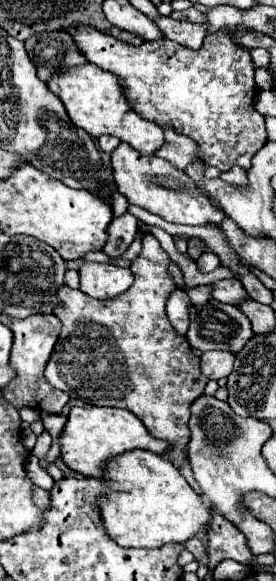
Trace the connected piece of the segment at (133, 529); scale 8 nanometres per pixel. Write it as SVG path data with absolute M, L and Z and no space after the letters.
M148 450L124 452L108 462L104 480L112 482L108 496L100 500L106 534L124 548L160 548L164 544L182 544L204 532L210 524L210 508L202 496L186 482L180 470L164 456Z

